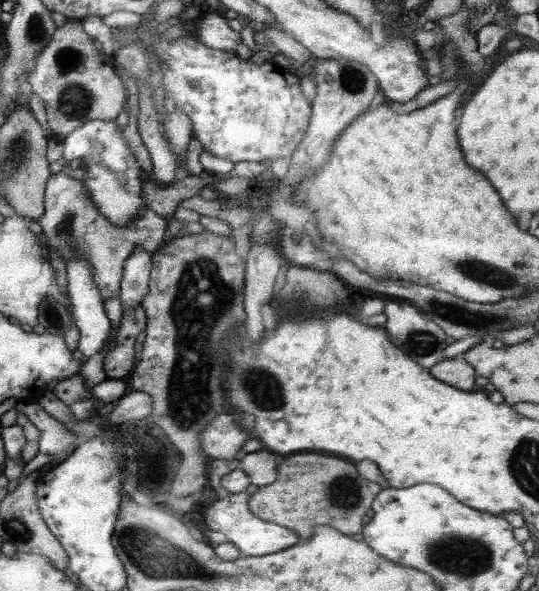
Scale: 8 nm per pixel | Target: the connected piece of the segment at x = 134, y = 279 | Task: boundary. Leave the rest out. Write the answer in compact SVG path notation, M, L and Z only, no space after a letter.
M136 247L124 261L120 294L123 312L141 306L149 287L152 259L146 249Z

